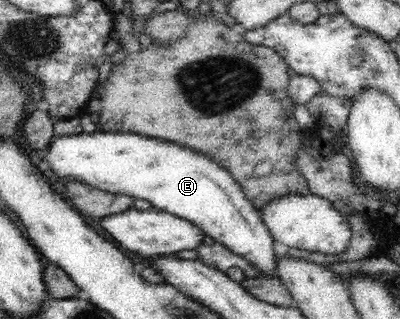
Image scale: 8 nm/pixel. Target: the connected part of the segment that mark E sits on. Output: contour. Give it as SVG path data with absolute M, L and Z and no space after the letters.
M82 131L76 135L56 135L47 149L48 153L43 160L51 164L50 169L61 179L80 180L93 188L110 193L125 193L135 198L145 199L151 207L174 213L176 216L194 222L206 232L207 236L224 244L232 252L246 257L252 266L258 266L262 275L268 277L276 275L274 238L262 219L261 208L246 197L236 178L210 155L174 142L162 141L156 137L104 131L95 131L91 134Z

